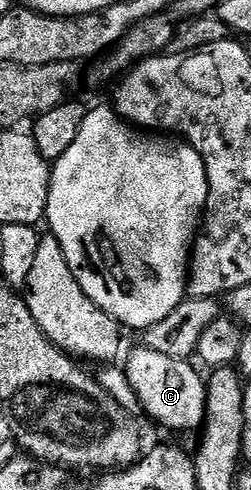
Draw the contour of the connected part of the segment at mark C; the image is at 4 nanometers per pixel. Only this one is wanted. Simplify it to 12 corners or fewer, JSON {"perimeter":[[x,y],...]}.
{"perimeter":[[136,347],[125,370],[140,408],[171,431],[207,422],[196,364]]}

